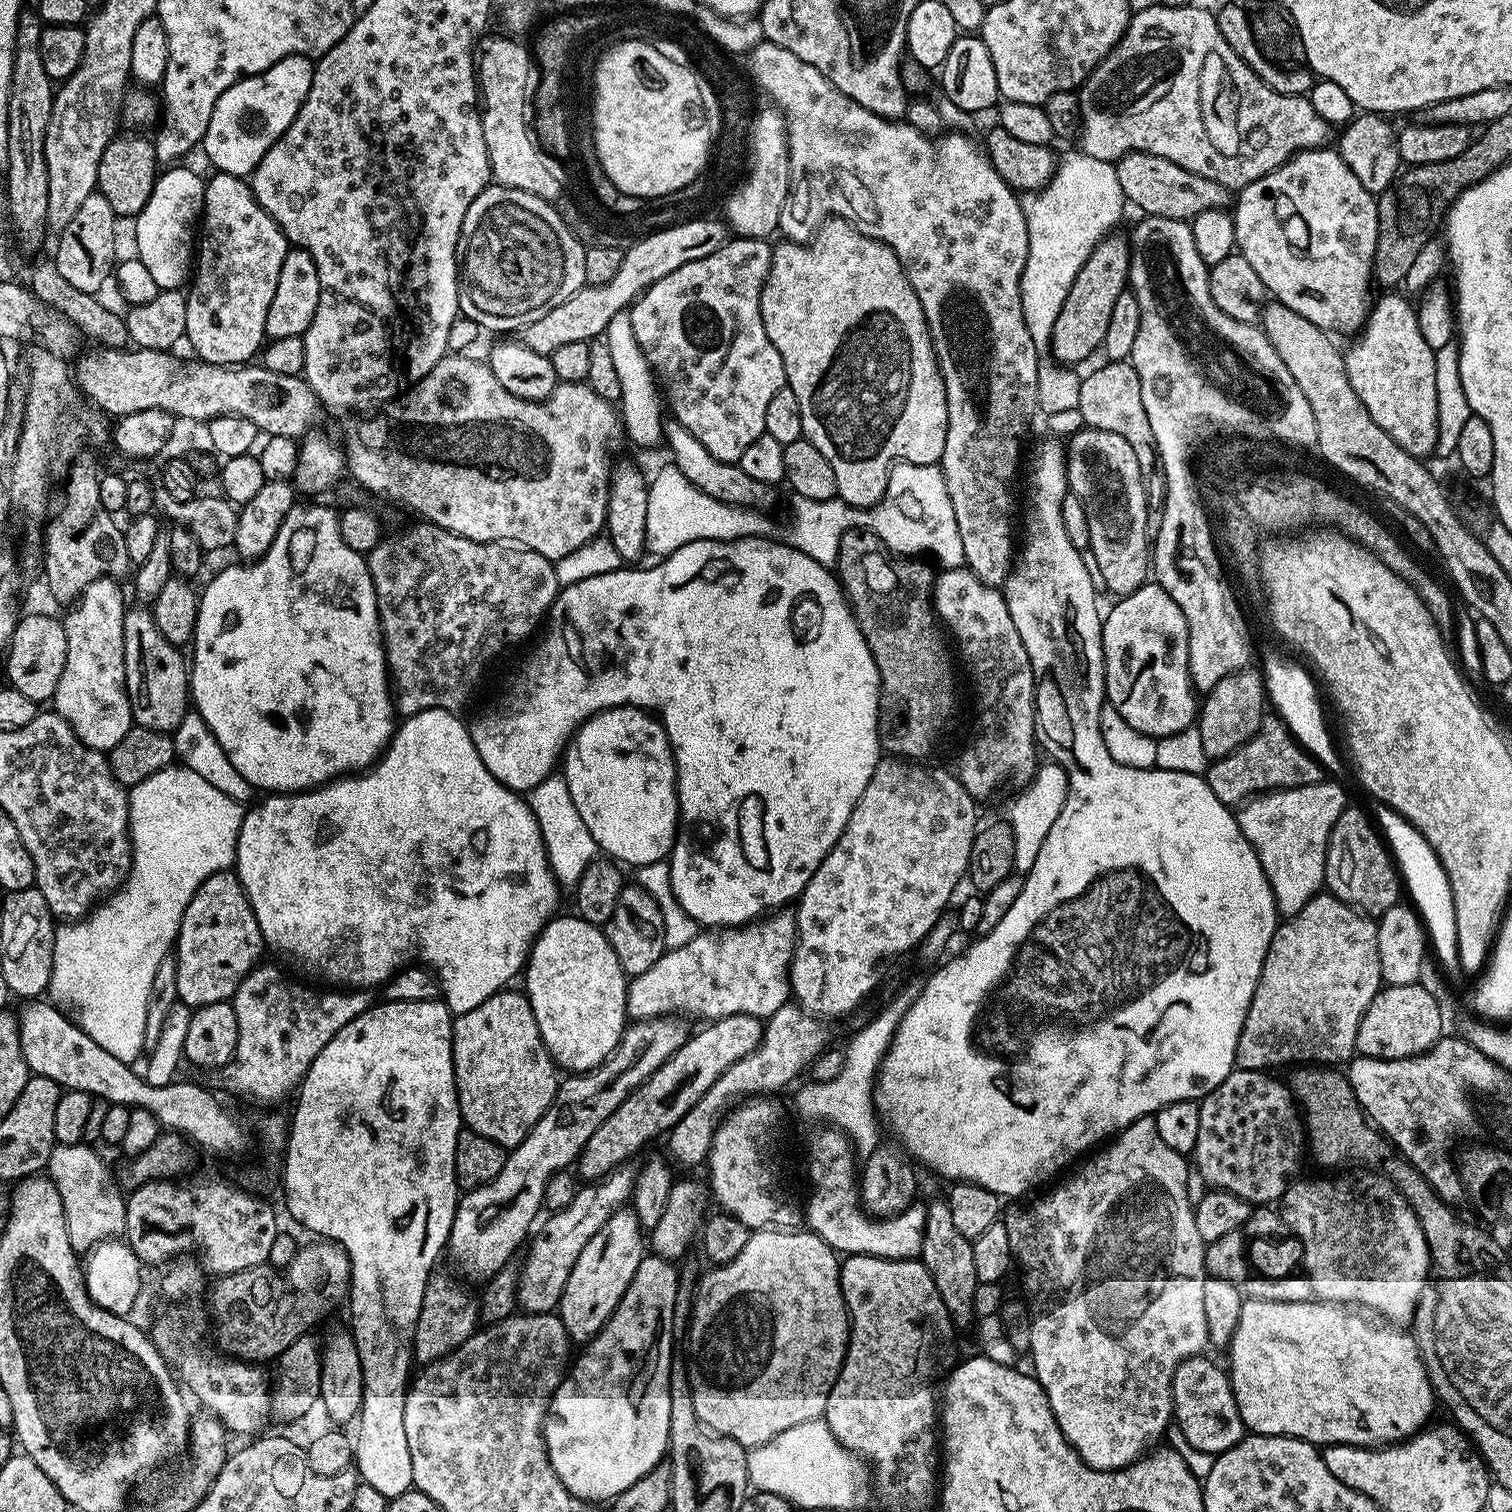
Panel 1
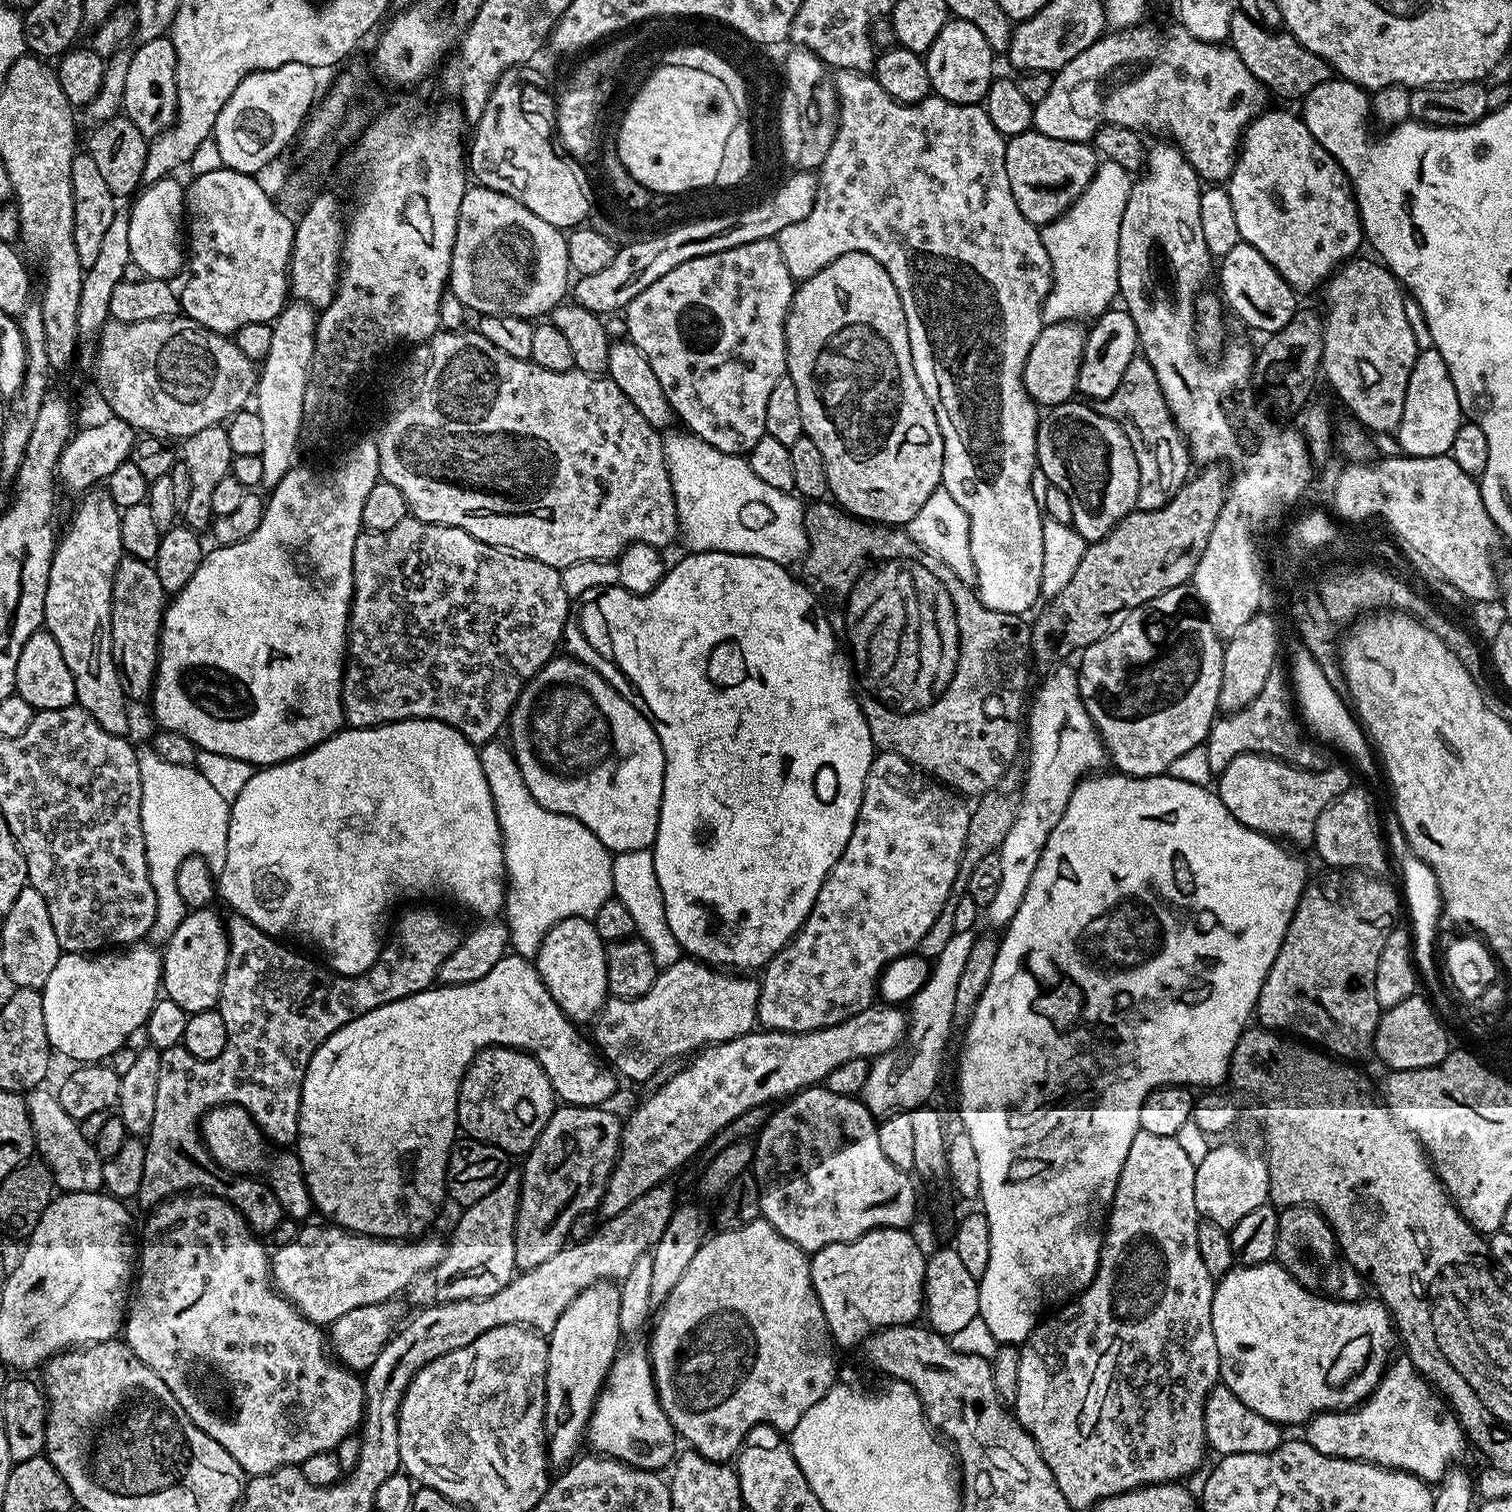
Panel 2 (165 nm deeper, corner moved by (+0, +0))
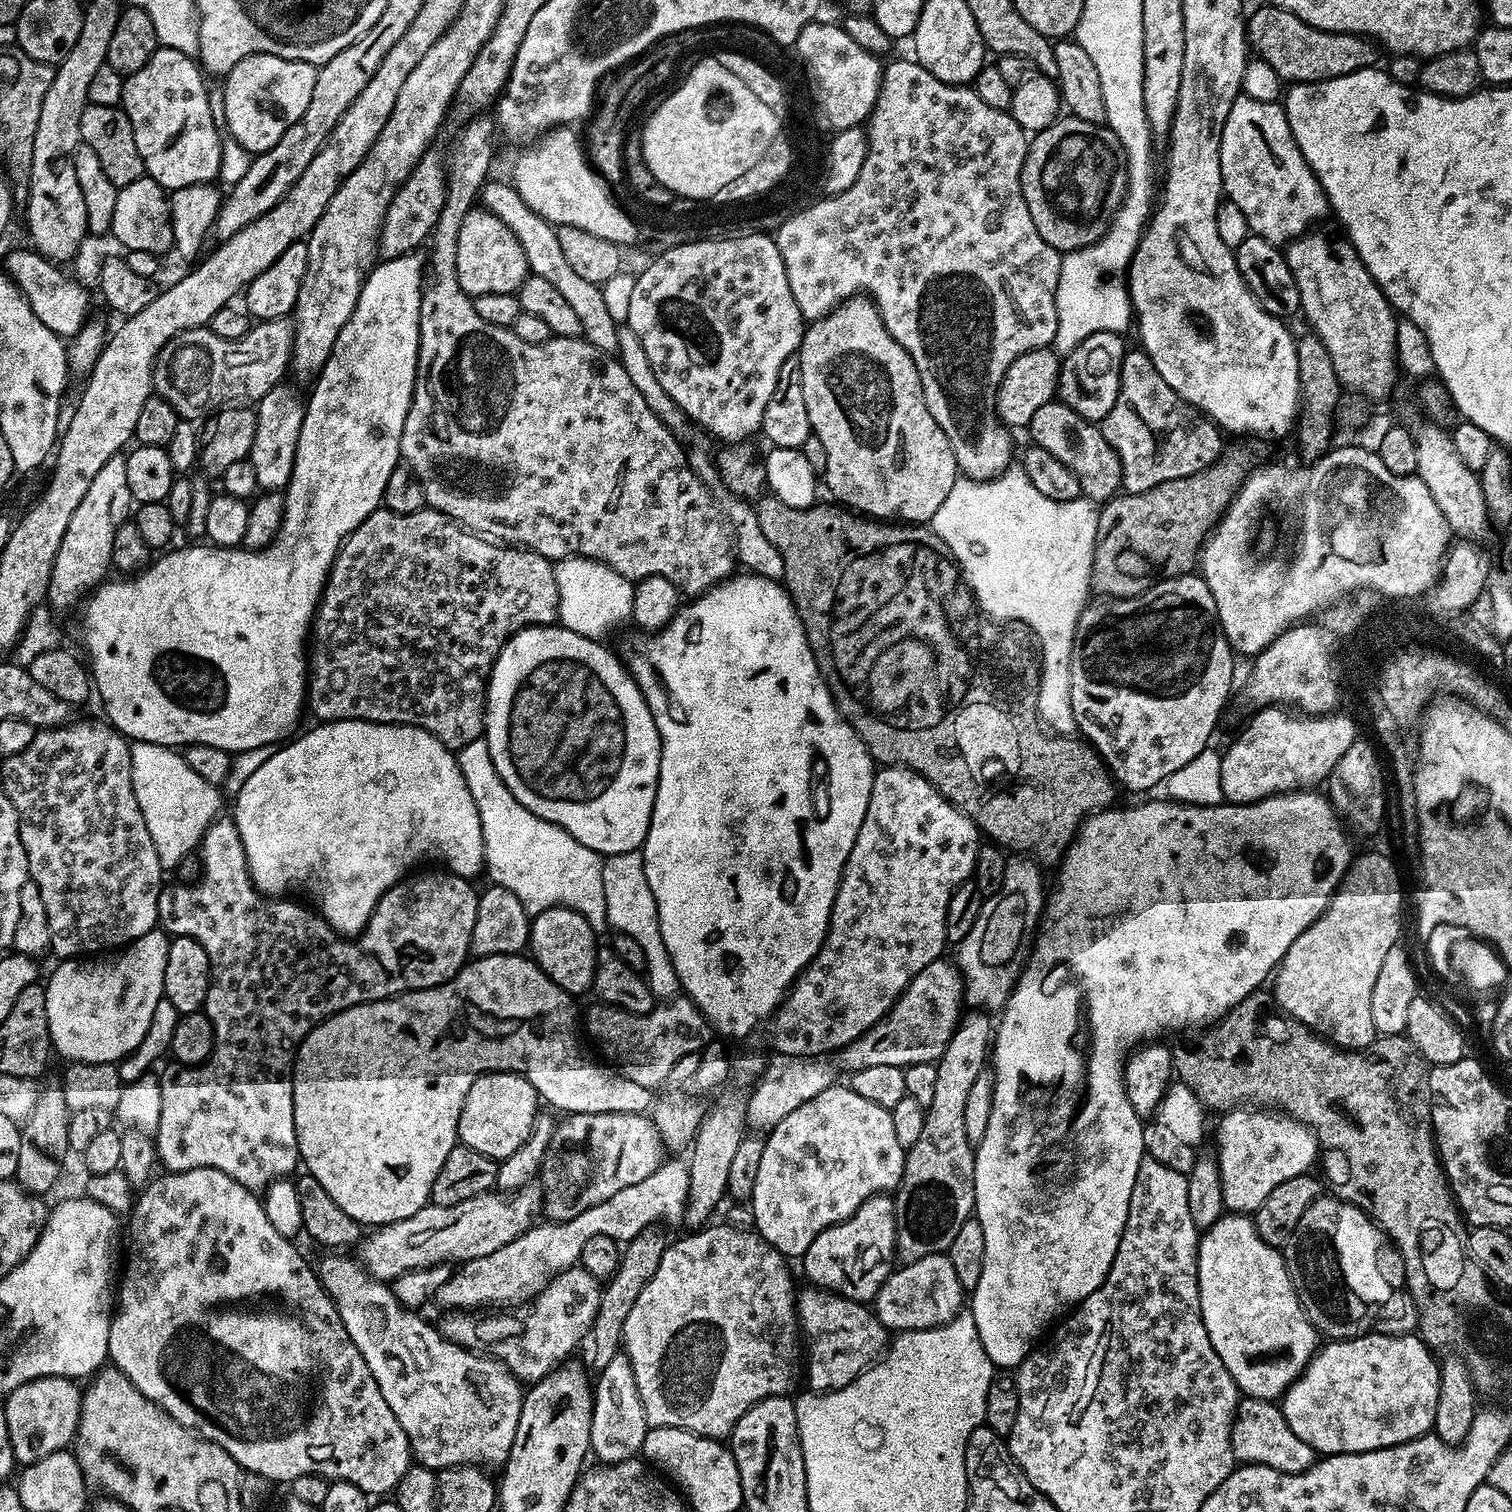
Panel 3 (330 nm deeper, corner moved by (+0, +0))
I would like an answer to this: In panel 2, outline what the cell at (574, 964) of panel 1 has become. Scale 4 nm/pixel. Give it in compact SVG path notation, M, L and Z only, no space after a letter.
M570 917L559 921L544 936L537 950L534 963L546 990L558 1002L569 1020L584 1026L595 1021L596 1016L609 999L608 975L606 974L605 942L598 938L598 930L591 919Z

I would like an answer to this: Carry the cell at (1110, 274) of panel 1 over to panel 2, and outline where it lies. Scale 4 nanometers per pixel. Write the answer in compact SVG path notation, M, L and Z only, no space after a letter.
M1063 320L1061 324L1045 324L1034 346L1030 346L1030 354L1024 367L1024 385L1029 400L1049 409L1058 404L1069 403L1077 395L1076 383L1078 370L1084 361L1085 335L1085 325L1080 322Z

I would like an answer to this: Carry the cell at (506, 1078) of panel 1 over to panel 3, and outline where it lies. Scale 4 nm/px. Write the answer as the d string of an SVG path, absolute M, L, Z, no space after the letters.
M484 1072L474 1086L470 1086L466 1102L462 1102L456 1127L457 1141L497 1162L510 1158L510 1154L514 1154L514 1150L530 1138L530 1130L534 1130L536 1113L541 1104L534 1086L530 1086L525 1076L517 1072Z

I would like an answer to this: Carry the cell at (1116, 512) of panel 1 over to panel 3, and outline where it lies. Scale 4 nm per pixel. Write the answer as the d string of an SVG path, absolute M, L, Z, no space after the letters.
M1053 402L1041 406L1028 423L1027 431L1032 432L1031 443L1042 450L1050 450L1058 462L1063 462L1078 478L1081 493L1093 502L1107 502L1121 491L1122 466L1120 456L1106 442L1099 423L1084 420L1070 406Z

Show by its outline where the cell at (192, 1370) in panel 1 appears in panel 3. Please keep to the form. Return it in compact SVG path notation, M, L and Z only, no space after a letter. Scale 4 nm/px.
M217 1168L164 1172L149 1180L135 1197L130 1219L128 1230L126 1226L128 1265L123 1265L118 1280L118 1299L114 1304L110 1326L108 1360L114 1367L126 1374L139 1392L146 1394L146 1398L153 1400L182 1427L226 1450L226 1454L230 1454L230 1458L234 1458L245 1473L264 1476L269 1482L291 1482L302 1474L314 1474L323 1476L329 1482L350 1482L372 1498L384 1498L395 1493L398 1482L402 1482L402 1474L406 1474L408 1467L414 1463L406 1430L398 1426L394 1410L386 1406L386 1398L382 1398L382 1390L378 1390L378 1382L374 1382L374 1374L370 1374L366 1358L362 1358L358 1346L354 1346L350 1334L346 1334L346 1326L334 1302L320 1285L313 1265L311 1268L304 1261L303 1254L295 1248L297 1245L293 1241L287 1240L278 1234L278 1230L274 1230L274 1226L270 1226L261 1197L246 1190L246 1186L234 1182L230 1174L222 1174L222 1170Z

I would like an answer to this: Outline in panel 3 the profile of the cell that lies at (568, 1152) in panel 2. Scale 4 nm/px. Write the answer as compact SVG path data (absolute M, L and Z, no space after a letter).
M573 1112L565 1115L557 1123L554 1138L550 1138L550 1146L540 1164L538 1187L542 1193L543 1215L549 1221L574 1218L582 1214L582 1210L590 1210L590 1206L598 1206L598 1202L618 1194L618 1190L626 1190L626 1186L634 1186L634 1182L650 1178L650 1174L654 1174L654 1170L658 1170L665 1159L664 1141L661 1140L655 1124L647 1115L617 1112L602 1114Z

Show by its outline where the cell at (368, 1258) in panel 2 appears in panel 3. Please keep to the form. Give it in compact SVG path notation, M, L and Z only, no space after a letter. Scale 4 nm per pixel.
M530 1183L525 1188L517 1188L511 1194L503 1190L483 1192L454 1206L438 1206L430 1202L425 1208L418 1210L418 1214L410 1214L410 1218L373 1227L369 1231L372 1233L369 1236L367 1233L359 1245L358 1259L374 1279L385 1282L391 1282L402 1274L419 1268L429 1268L435 1264L456 1266L466 1260L483 1258L485 1254L494 1254L494 1250L502 1250L506 1242L514 1242L514 1238L518 1238L527 1228L532 1227L541 1212L542 1193L535 1183Z

